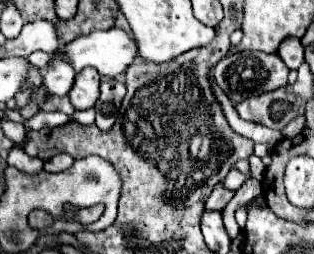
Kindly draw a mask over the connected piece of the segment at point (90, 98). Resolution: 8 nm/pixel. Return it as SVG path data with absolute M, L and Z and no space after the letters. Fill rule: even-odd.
M83 69L81 73L77 73L69 97L71 105L77 111L91 109L99 99L99 73L95 73L95 69Z

